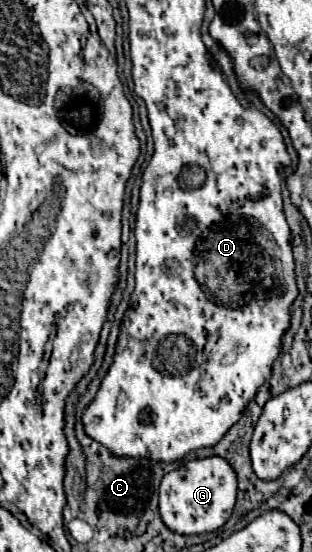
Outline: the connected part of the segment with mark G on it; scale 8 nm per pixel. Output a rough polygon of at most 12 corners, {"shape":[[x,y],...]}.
{"shape":[[222,456],[190,460],[160,484],[178,534],[222,528],[238,480]]}

